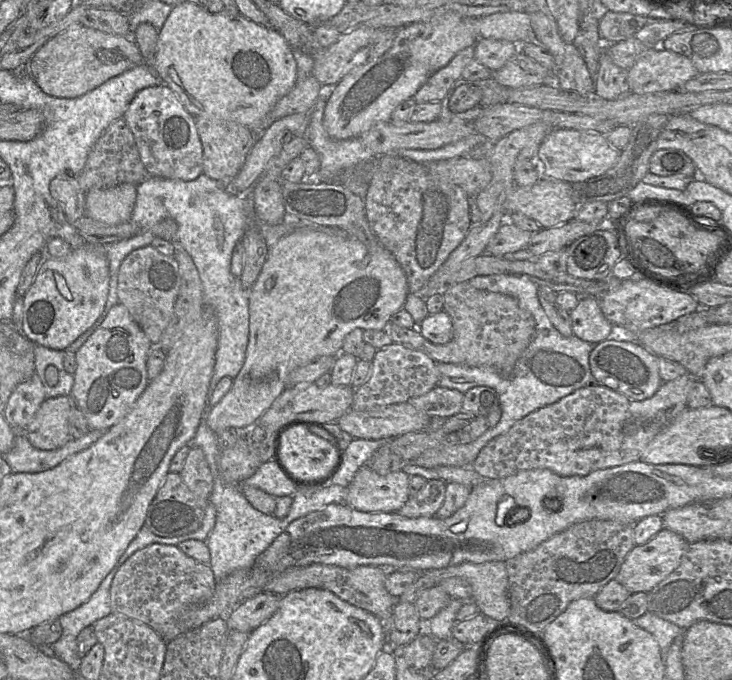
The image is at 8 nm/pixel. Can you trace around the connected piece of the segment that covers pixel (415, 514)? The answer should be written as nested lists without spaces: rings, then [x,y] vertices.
[[[441,479],[427,480],[425,485],[398,510],[407,518],[434,517],[445,498],[446,482]]]

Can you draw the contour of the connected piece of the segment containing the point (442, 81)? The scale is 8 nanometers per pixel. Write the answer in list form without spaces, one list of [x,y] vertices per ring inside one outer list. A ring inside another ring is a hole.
[[[475,45],[459,51],[444,67],[433,73],[419,88],[415,98],[416,104],[442,101],[452,85],[461,78],[463,70],[475,59]]]

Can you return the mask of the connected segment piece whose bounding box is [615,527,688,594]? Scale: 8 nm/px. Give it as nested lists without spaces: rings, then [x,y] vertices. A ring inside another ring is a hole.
[[[663,527],[643,545],[635,545],[625,557],[615,579],[631,594],[651,591],[680,564],[688,542],[676,532]]]

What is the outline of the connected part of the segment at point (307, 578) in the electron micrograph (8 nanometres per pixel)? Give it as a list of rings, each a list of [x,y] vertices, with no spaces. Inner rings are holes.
[[[311,564],[288,568],[274,576],[262,590],[283,596],[295,590],[320,588],[329,590],[340,599],[375,615],[381,622],[386,638],[391,630],[396,599],[385,588],[387,569],[376,566],[342,568],[334,565]]]

